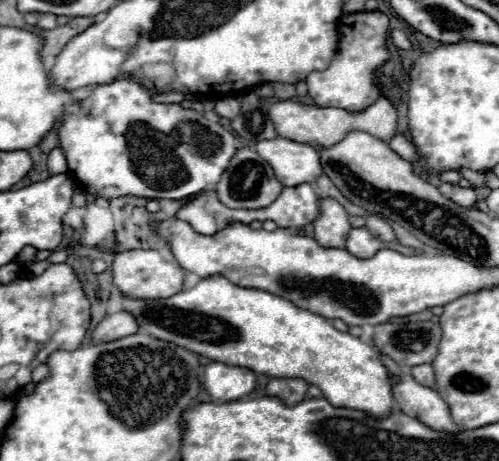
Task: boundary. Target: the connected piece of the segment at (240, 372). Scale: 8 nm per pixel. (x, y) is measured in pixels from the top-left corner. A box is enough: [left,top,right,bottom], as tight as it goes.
[203,362,255,402]

